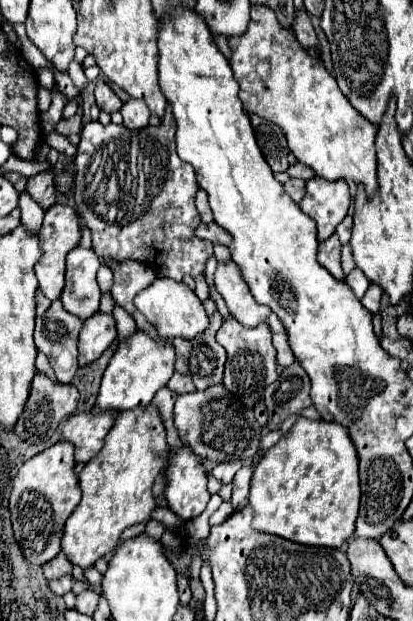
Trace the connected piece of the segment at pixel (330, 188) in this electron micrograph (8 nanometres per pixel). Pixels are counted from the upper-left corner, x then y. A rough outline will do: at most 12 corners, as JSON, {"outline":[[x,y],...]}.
{"outline":[[313,177],[299,207],[325,241],[345,219],[345,179]]}

